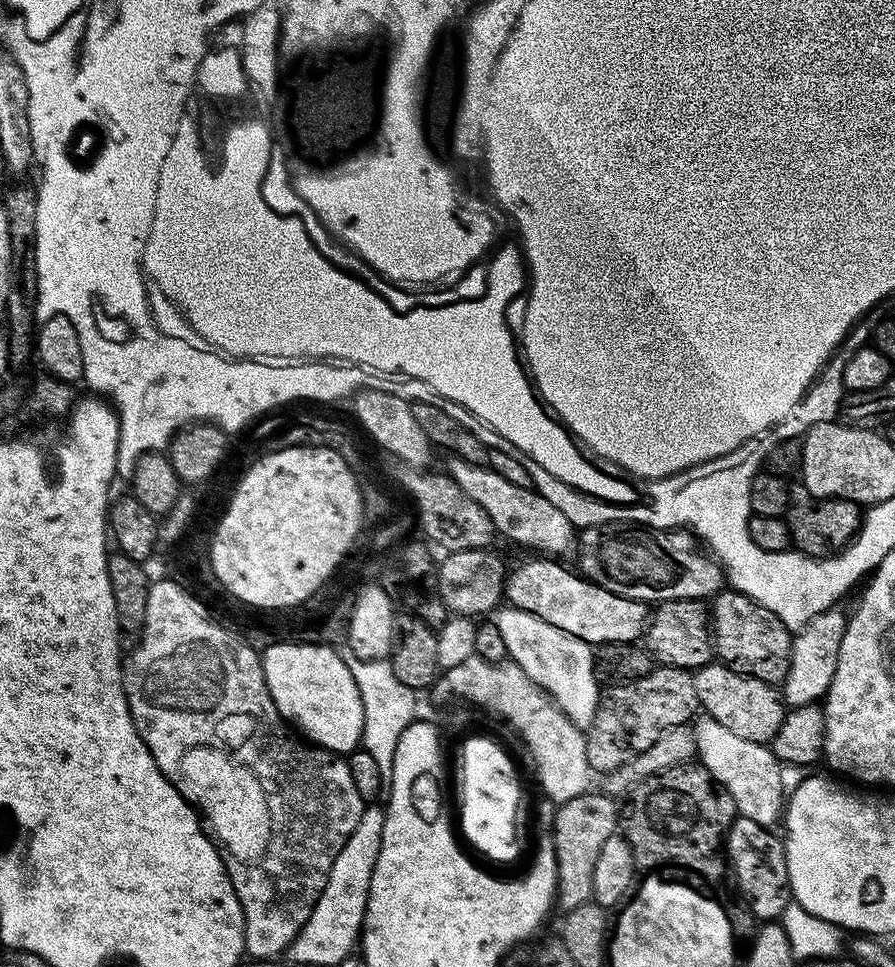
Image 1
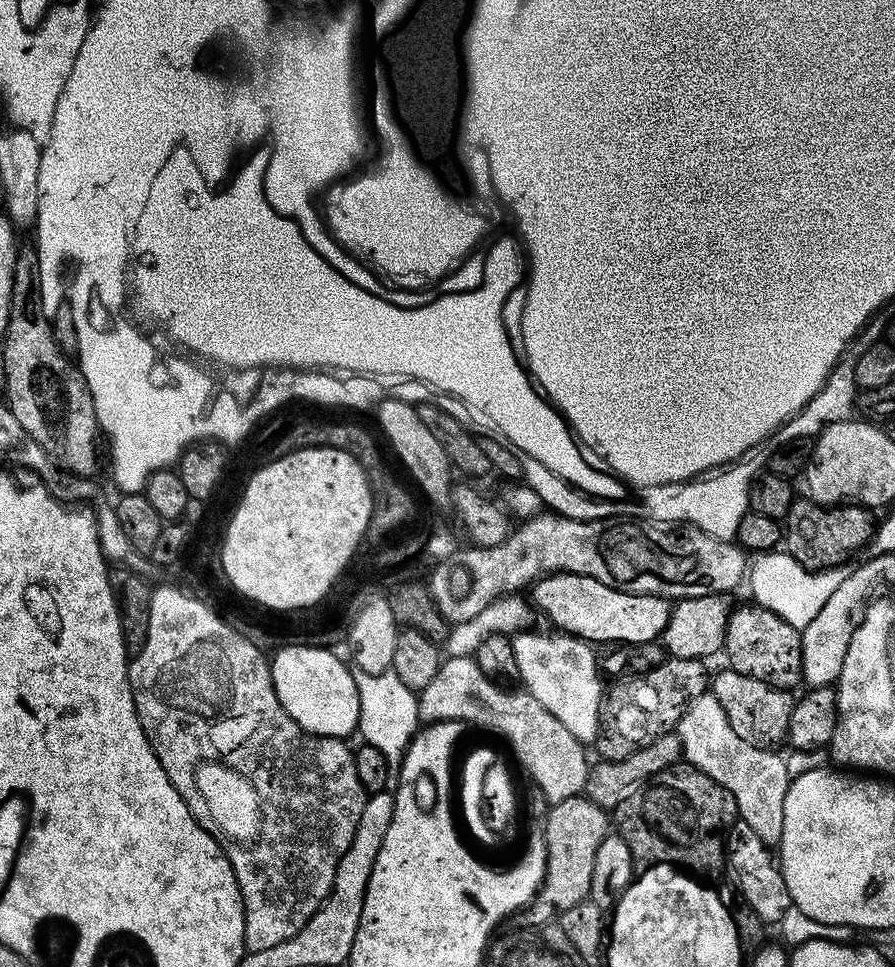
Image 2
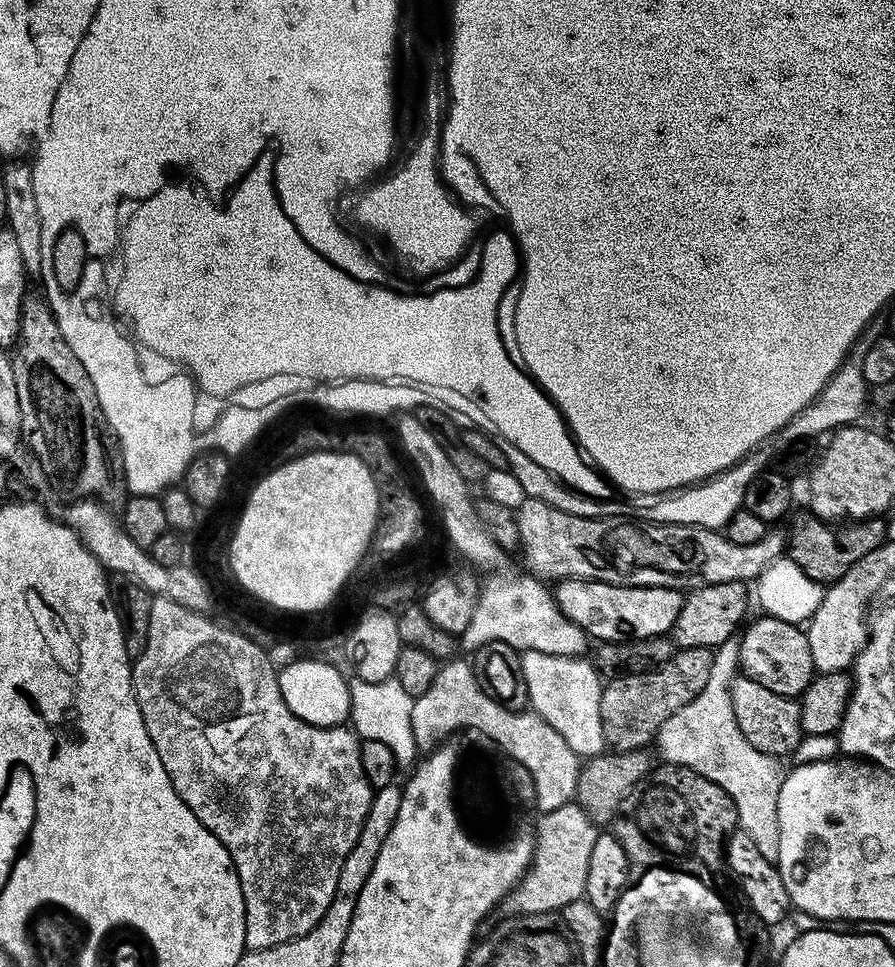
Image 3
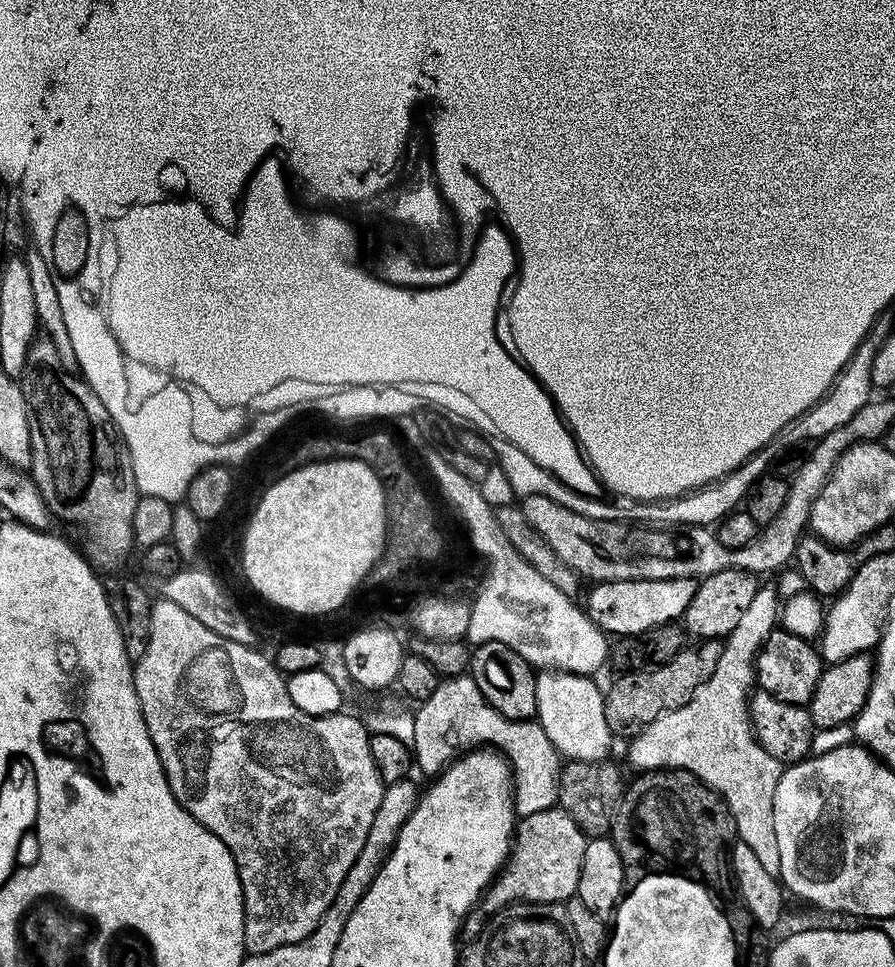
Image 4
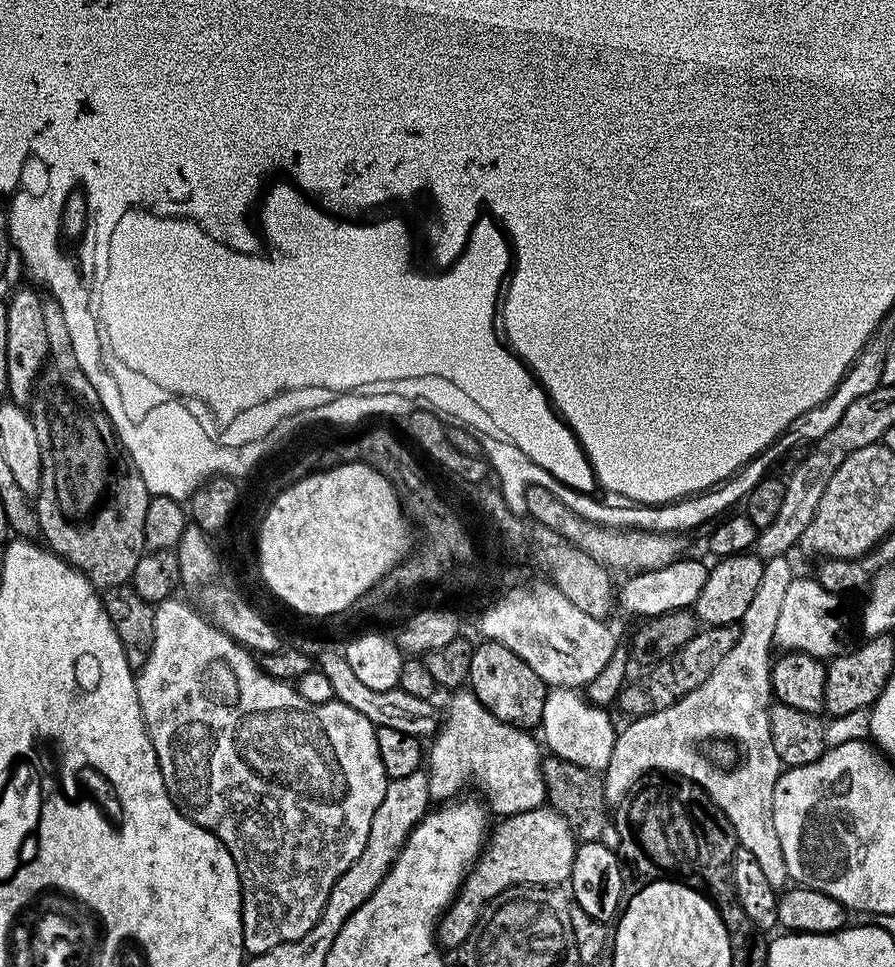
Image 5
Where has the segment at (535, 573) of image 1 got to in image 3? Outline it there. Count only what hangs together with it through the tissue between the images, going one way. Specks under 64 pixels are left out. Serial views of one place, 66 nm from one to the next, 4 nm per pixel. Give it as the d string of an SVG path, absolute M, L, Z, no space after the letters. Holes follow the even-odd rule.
M561 580L555 585L556 604L570 622L574 622L593 641L629 642L671 633L678 614L682 614L685 593L678 588L662 586L614 586L597 580Z

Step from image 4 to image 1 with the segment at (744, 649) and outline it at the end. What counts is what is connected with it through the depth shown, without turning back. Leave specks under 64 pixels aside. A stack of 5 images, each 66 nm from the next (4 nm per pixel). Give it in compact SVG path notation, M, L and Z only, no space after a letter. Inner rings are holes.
M707 714L701 715L694 727L699 763L728 791L730 798L734 798L737 813L765 826L775 825L775 820L777 823L781 819L786 807L786 795L782 788L781 763L772 753L771 747L738 738L738 734L726 730L726 726L714 722L714 718Z

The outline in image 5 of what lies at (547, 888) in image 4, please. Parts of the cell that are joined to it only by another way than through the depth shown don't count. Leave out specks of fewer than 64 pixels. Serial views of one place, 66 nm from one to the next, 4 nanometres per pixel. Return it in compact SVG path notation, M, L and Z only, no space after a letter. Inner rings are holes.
M541 806L534 810L526 810L513 816L503 817L499 823L496 833L494 833L494 828L491 835L487 837L479 860L469 868L452 905L440 917L440 922L436 925L436 938L441 949L460 949L462 942L466 942L466 938L470 938L478 918L488 907L489 902L498 898L498 894L521 886L564 886L571 881L578 841L576 835L570 830L566 818L562 818L562 814L558 814L551 806Z

